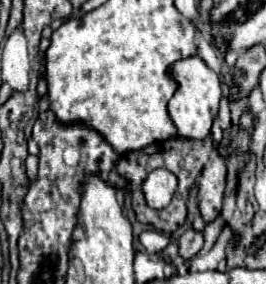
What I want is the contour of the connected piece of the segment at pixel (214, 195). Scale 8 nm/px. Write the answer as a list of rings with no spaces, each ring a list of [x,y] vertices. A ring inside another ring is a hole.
[[[217,155],[209,167],[201,171],[201,179],[197,183],[199,187],[199,209],[205,221],[213,221],[223,205],[225,195],[225,181],[227,181],[227,157]]]

